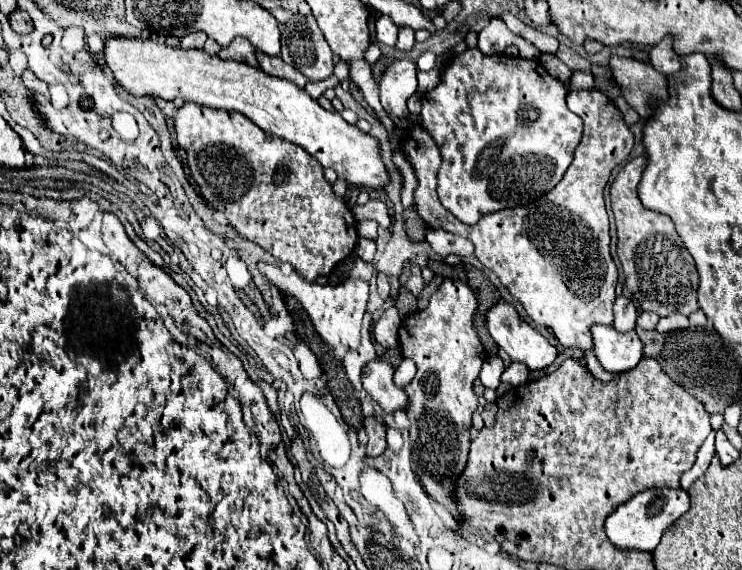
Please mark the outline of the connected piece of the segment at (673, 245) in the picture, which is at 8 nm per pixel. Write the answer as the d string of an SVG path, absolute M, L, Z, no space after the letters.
M646 155L630 159L610 187L612 211L618 233L616 253L622 263L626 287L630 289L632 297L638 299L640 309L644 311L654 311L660 317L668 317L672 313L690 315L698 309L698 299L696 299L698 271L692 255L688 253L680 235L676 233L672 219L646 209L638 201L636 189L644 169L646 169Z

